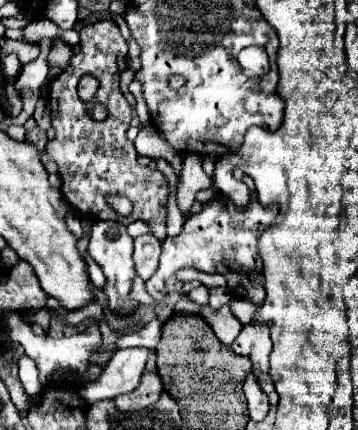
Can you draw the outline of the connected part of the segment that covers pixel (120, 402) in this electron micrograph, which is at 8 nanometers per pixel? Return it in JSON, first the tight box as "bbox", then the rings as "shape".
{"bbox":[115,371,163,411],"shape":[[[145,371],[141,377],[141,385],[133,393],[115,397],[115,403],[121,411],[139,411],[139,409],[155,403],[159,399],[161,391],[163,391],[163,385],[161,385],[159,375]]]}

